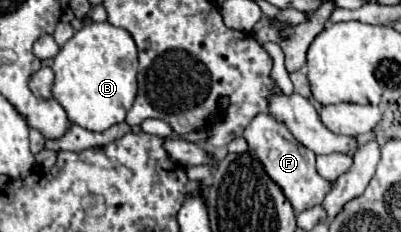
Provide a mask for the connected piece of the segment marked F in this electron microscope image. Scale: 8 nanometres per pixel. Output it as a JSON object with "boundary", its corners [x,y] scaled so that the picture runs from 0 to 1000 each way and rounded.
{"boundary":[[[646,487],[636,513],[616,539],[606,565],[606,591],[621,625],[621,659],[631,685],[641,685],[666,754],[701,806],[721,875],[731,884],[736,918],[751,918],[761,901],[776,901],[805,866],[815,823],[825,815],[825,789],[810,780],[791,737],[786,737],[786,659],[756,634],[726,565],[716,565],[716,539],[696,530],[676,487]]]}

